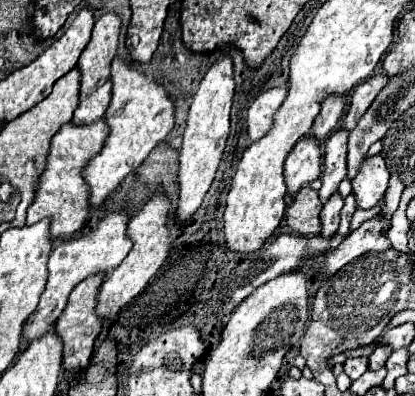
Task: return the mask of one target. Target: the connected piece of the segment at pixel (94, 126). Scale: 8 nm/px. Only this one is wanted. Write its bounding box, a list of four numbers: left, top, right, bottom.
[26,117,110,239]

